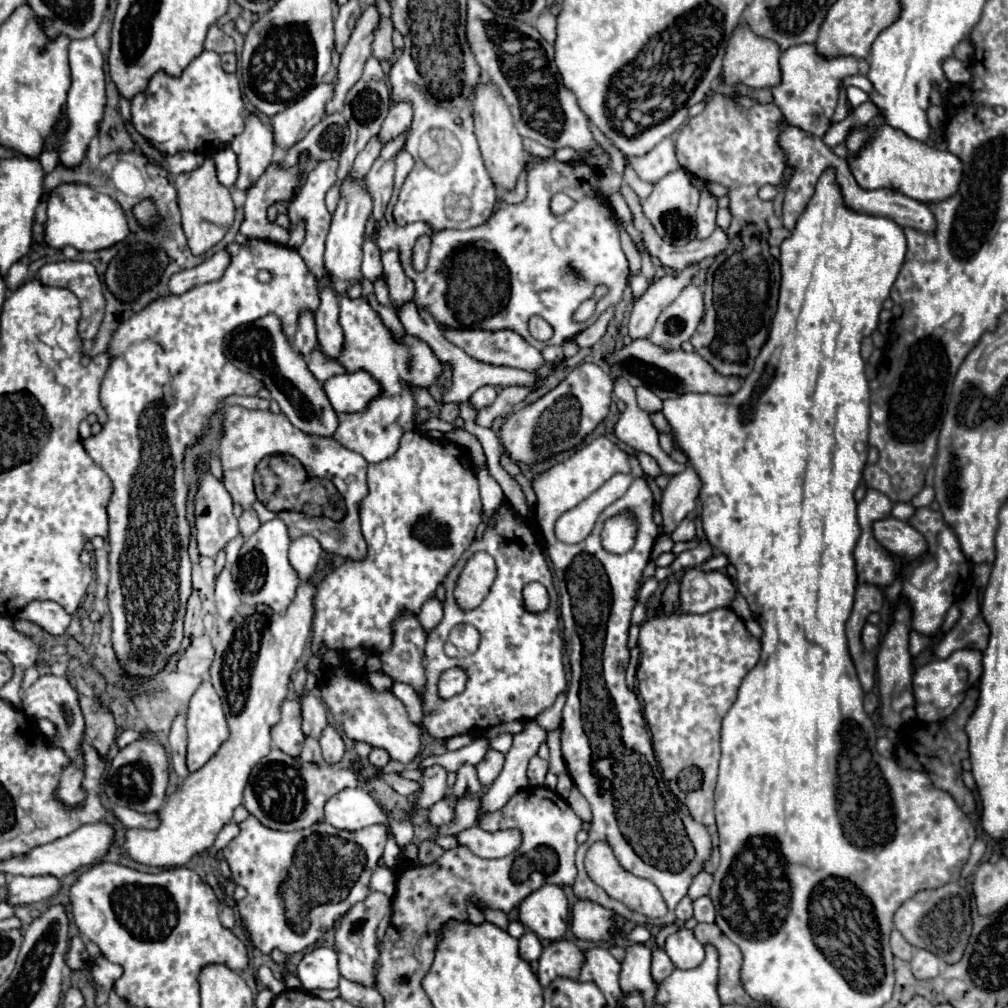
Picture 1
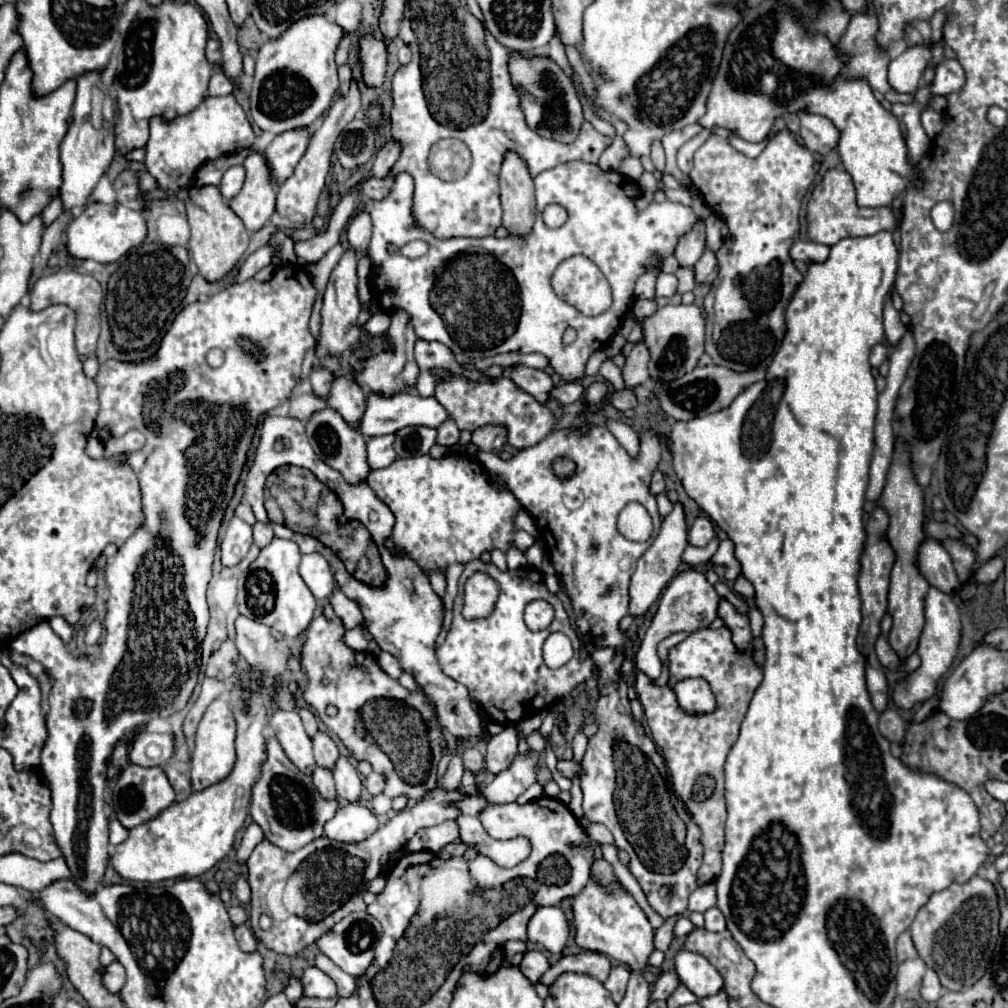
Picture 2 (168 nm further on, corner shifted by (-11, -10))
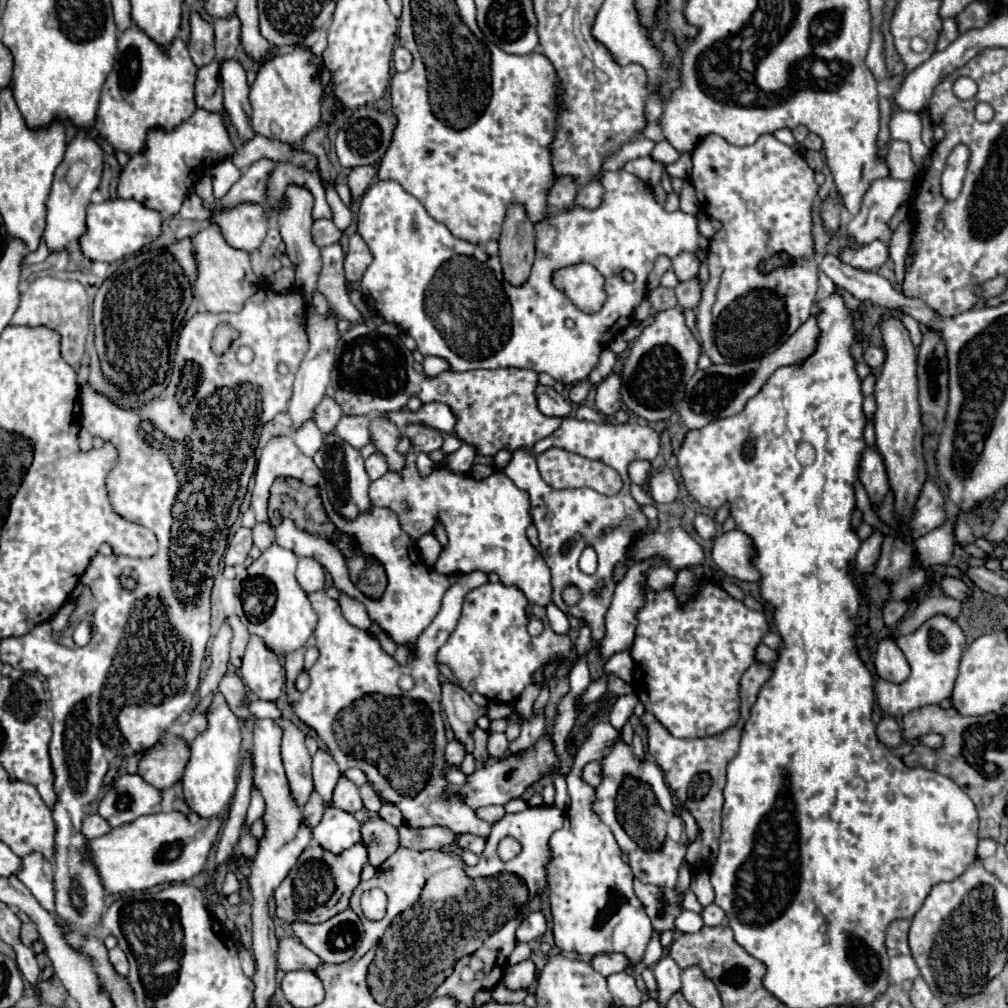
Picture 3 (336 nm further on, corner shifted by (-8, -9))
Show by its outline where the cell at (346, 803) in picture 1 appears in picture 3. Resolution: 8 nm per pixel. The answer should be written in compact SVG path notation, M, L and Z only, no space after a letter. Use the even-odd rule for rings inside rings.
M328 807L322 821L312 831L312 839L330 853L342 853L360 841L360 823L354 815Z

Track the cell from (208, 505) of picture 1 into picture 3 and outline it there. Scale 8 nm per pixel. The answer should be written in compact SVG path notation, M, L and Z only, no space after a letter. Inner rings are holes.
M240 527L234 537L228 541L228 549L224 553L226 565L240 565L248 557L248 551L252 547L252 531L246 527Z

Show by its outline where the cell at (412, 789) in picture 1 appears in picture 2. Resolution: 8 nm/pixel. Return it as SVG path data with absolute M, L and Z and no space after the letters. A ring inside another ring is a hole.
M479 796L479 798L463 798L459 800L459 810L461 814L469 814L469 816L477 816L483 808L485 808L485 800Z

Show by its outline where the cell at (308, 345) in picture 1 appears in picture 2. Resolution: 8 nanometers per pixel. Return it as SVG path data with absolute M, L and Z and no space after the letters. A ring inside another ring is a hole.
M313 366L309 380L311 380L313 392L315 392L317 396L327 398L329 388L331 388L331 380L333 380L333 372L331 372L331 370L323 370L323 366Z

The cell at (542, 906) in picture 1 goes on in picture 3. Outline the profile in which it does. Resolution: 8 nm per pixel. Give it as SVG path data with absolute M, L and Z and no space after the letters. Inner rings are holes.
M534 911L534 913L530 913L530 915L522 921L522 925L518 927L518 931L516 931L516 941L528 943L528 941L532 941L532 939L538 939L544 931L546 931L546 919L544 919L544 915L542 915L540 911Z

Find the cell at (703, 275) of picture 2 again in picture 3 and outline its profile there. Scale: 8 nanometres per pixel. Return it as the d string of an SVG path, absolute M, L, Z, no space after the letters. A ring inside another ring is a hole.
M698 279L678 283L678 287L676 287L676 299L678 299L678 305L680 305L682 311L698 307L698 303L700 303L700 289L702 287L700 287Z

